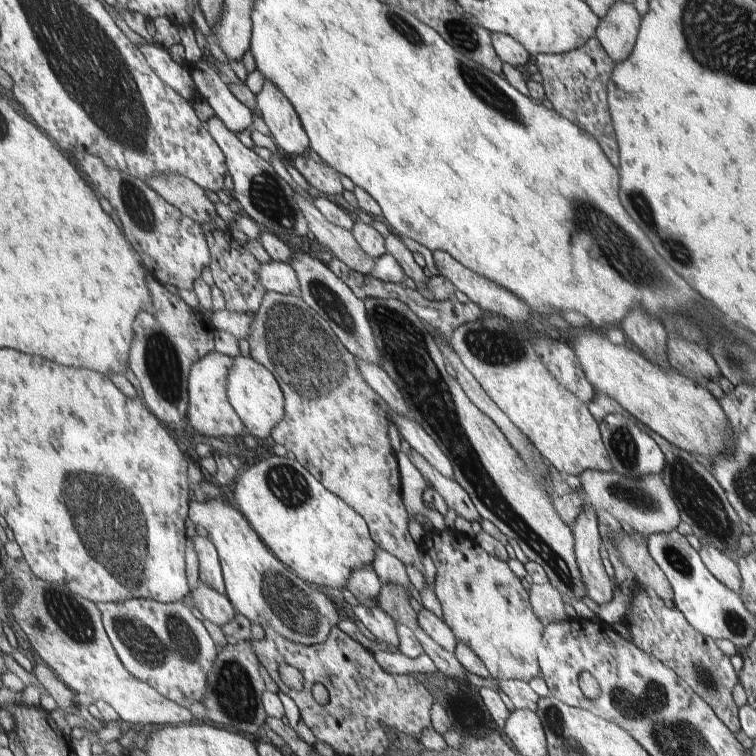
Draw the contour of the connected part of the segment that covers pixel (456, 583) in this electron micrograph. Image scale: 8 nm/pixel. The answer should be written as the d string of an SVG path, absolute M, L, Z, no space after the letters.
M426 530L417 543L420 552L428 554L437 567L435 592L444 609L444 620L455 632L459 643L467 644L487 666L490 676L495 679L522 679L531 681L541 677L538 650L545 622L541 621L534 610L530 592L525 590L521 578L509 568L505 558L481 550L473 534L463 534L461 530Z

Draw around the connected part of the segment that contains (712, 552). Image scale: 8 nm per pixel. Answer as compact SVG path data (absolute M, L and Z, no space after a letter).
M701 545L699 551L700 558L703 560L704 566L708 568L708 571L725 587L740 594L742 583L734 560L708 545Z

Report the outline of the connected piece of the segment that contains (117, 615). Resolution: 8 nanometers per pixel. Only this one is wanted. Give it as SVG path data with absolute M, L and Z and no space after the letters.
M135 598L124 602L101 602L98 607L109 639L112 640L113 647L116 648L120 660L128 668L130 674L186 708L193 706L195 702L201 703L207 699L207 696L211 694L208 678L215 669L218 656L216 645L200 618L193 616L193 612L183 602L159 603L152 599Z

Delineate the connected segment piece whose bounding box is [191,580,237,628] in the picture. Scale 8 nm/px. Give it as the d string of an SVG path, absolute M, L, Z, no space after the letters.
M199 580L198 586L191 591L194 607L198 609L203 618L208 619L217 627L235 620L237 611L225 593L216 592L206 583Z

